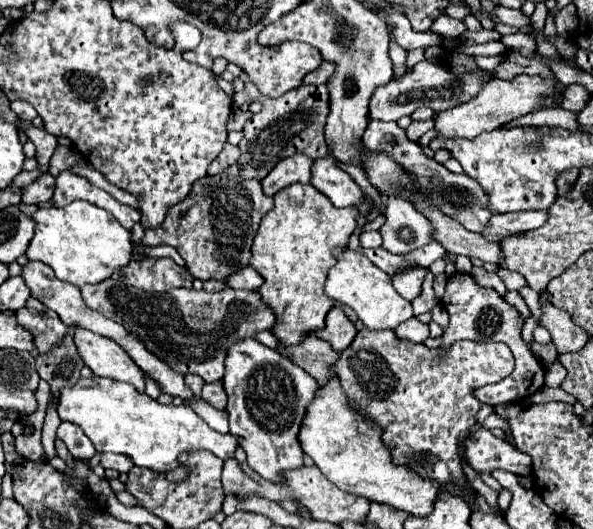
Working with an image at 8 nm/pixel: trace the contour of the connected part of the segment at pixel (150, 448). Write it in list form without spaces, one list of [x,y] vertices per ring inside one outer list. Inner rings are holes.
[[[80,378],[74,386],[62,388],[56,412],[60,420],[80,426],[98,452],[126,454],[134,466],[152,472],[176,470],[178,456],[186,450],[210,450],[218,458],[232,458],[238,446],[238,438],[212,430],[190,406],[162,406],[148,394],[138,394],[130,384],[112,378]]]

